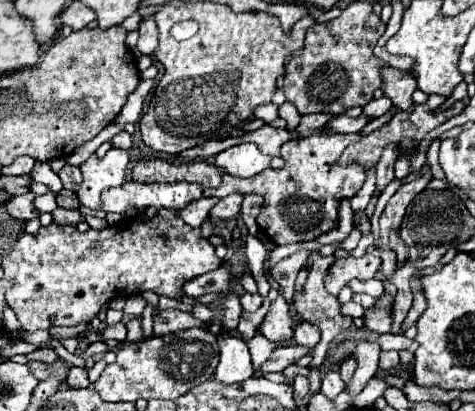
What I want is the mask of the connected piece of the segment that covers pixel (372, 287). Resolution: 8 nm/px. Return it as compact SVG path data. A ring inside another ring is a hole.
M374 278L369 280L353 279L350 282L353 293L365 293L374 298L379 298L384 292L383 282Z

